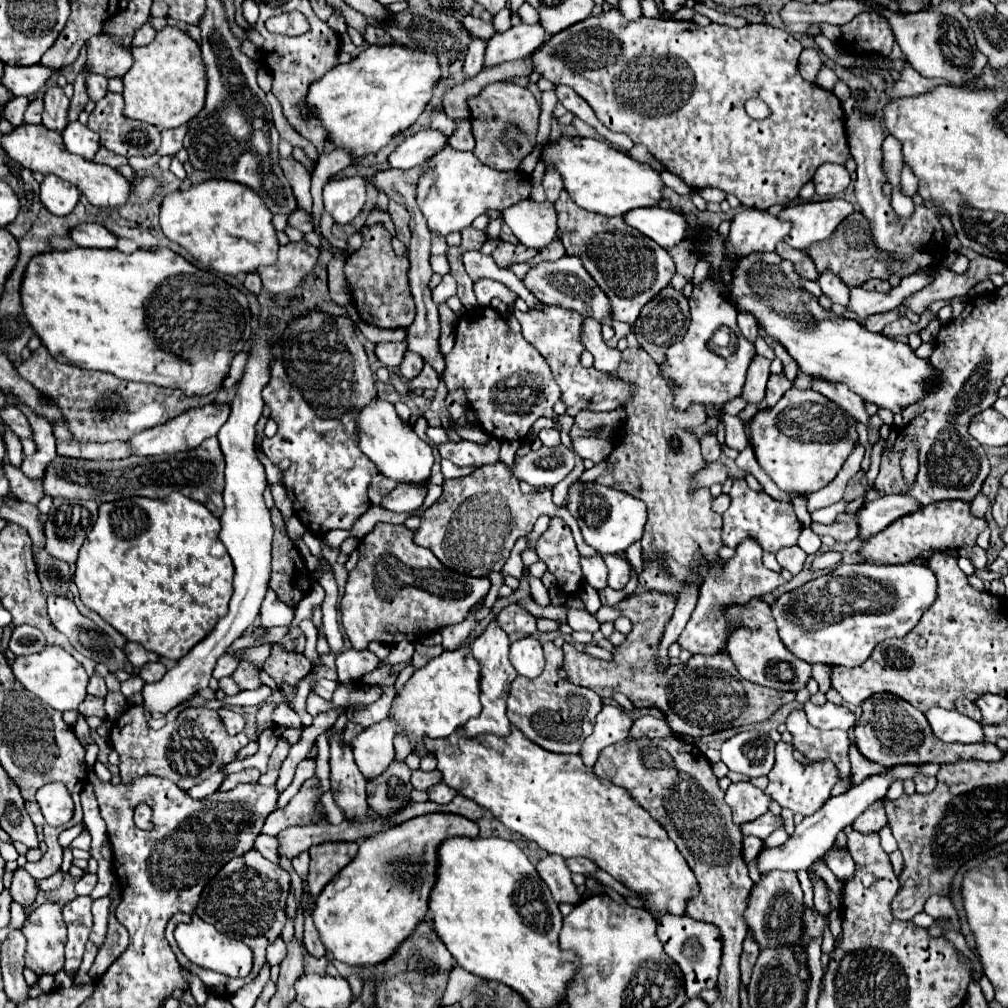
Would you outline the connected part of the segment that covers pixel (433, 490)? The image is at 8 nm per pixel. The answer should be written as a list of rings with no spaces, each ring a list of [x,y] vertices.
[[[442,485],[436,487],[430,487],[428,496],[424,500],[424,504],[416,511],[412,512],[411,515],[420,515],[421,511],[426,511],[442,494]]]

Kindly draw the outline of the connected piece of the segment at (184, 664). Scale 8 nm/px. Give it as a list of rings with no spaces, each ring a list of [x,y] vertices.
[[[264,328],[256,336],[256,348],[250,350],[250,360],[246,364],[244,376],[240,380],[240,388],[236,392],[236,398],[232,400],[232,412],[228,422],[222,426],[218,432],[220,448],[224,452],[226,460],[226,488],[224,488],[224,504],[226,510],[220,518],[222,530],[220,538],[234,560],[234,596],[230,600],[230,612],[218,620],[214,630],[190,650],[184,658],[176,662],[174,668],[168,670],[168,674],[162,678],[162,682],[152,682],[142,688],[142,708],[148,714],[168,714],[172,708],[178,708],[184,704],[190,696],[202,692],[208,688],[208,682],[212,678],[212,670],[216,666],[216,660],[228,650],[228,646],[240,638],[256,620],[260,606],[266,598],[268,592],[268,582],[270,582],[270,552],[272,552],[272,522],[270,522],[270,510],[266,508],[264,502],[264,490],[266,490],[266,474],[264,466],[260,464],[256,450],[254,450],[254,436],[256,436],[256,422],[262,416],[262,388],[268,384],[268,364],[272,360],[270,356],[270,340],[272,340],[272,330]]]

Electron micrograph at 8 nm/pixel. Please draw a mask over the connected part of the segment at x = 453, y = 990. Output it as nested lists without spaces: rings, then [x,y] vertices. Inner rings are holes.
[[[456,966],[452,972],[450,972],[450,980],[448,980],[448,990],[444,992],[442,996],[442,1006],[450,1006],[454,1002],[458,1002],[462,996],[466,998],[466,994],[472,994],[474,992],[474,986],[480,986],[482,982],[488,984],[488,980],[476,976],[476,974],[470,974],[466,970],[462,970],[460,966]]]

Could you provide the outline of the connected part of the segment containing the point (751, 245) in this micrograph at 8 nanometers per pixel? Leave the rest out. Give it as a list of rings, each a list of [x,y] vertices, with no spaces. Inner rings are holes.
[[[744,208],[732,218],[726,260],[730,260],[734,266],[734,258],[774,250],[776,244],[786,238],[786,234],[790,234],[790,222],[782,222],[768,210]]]

